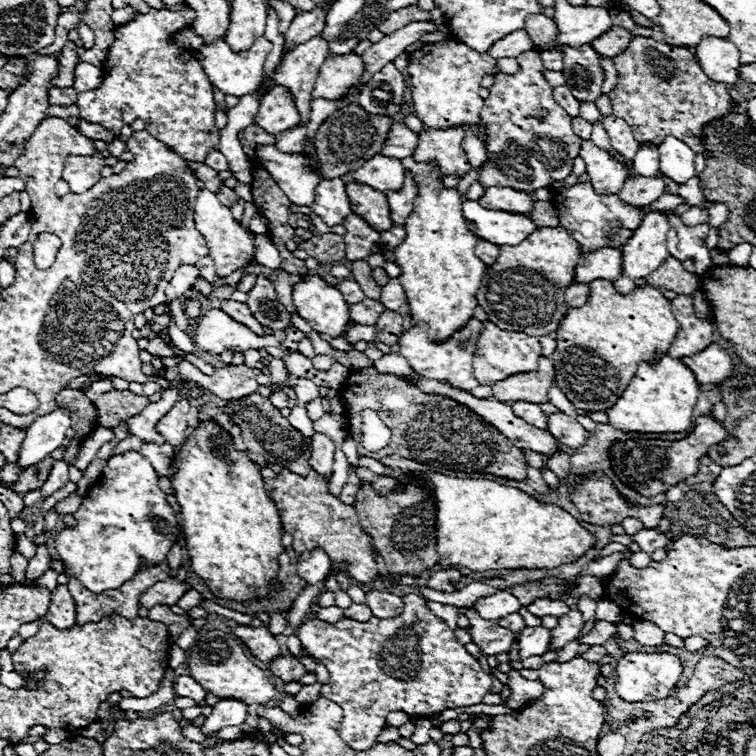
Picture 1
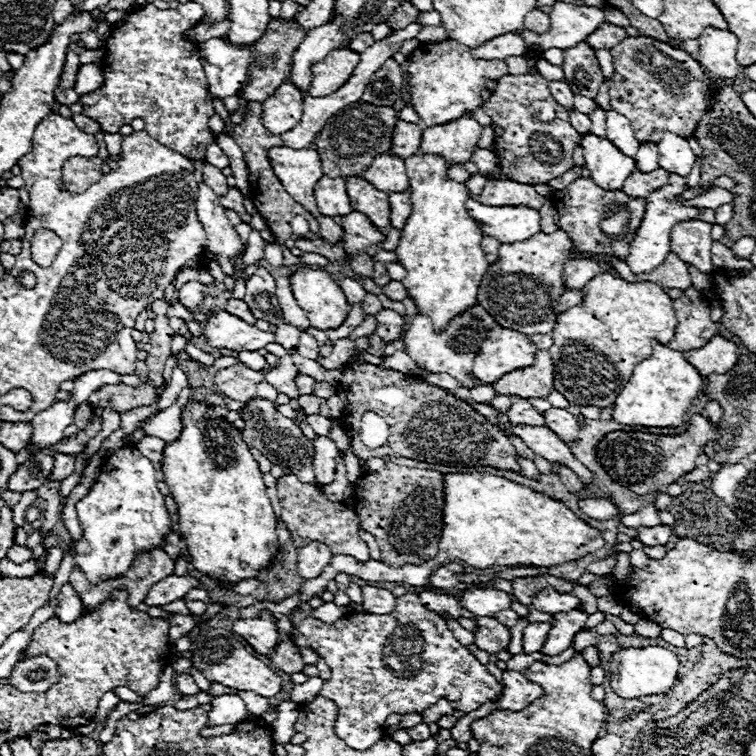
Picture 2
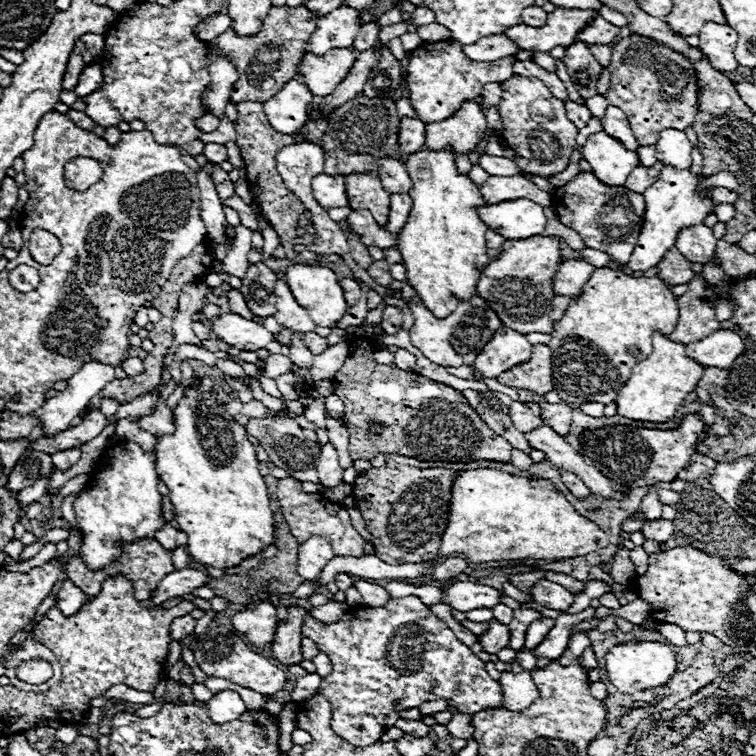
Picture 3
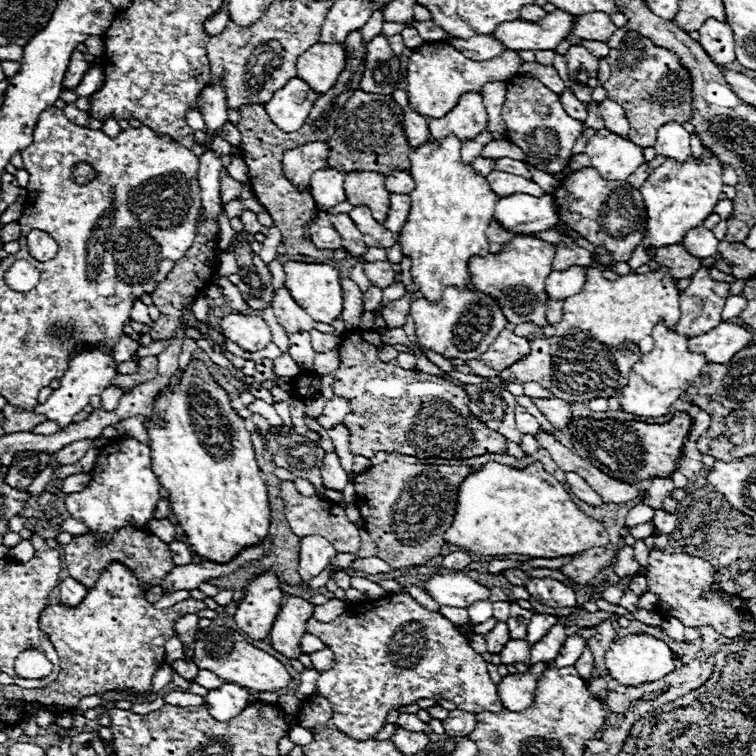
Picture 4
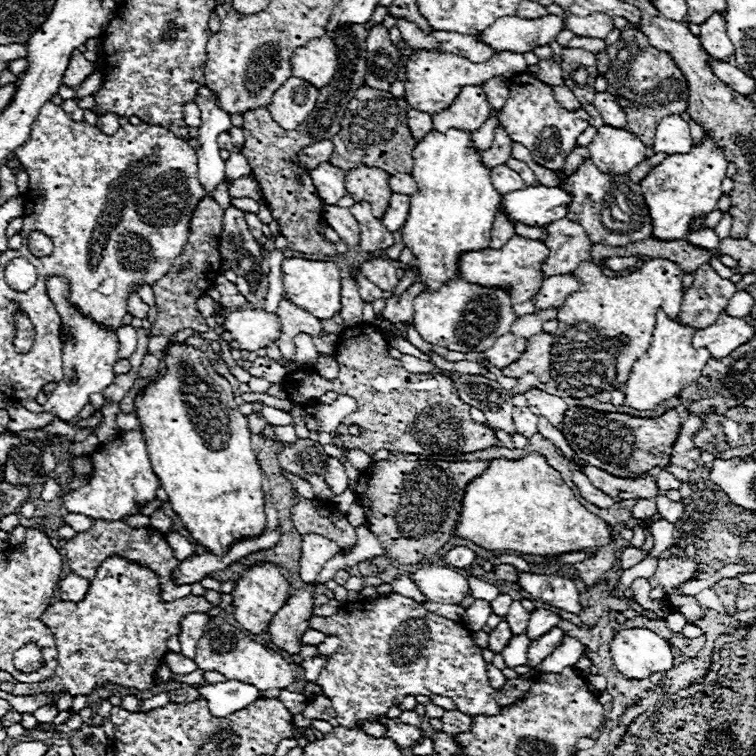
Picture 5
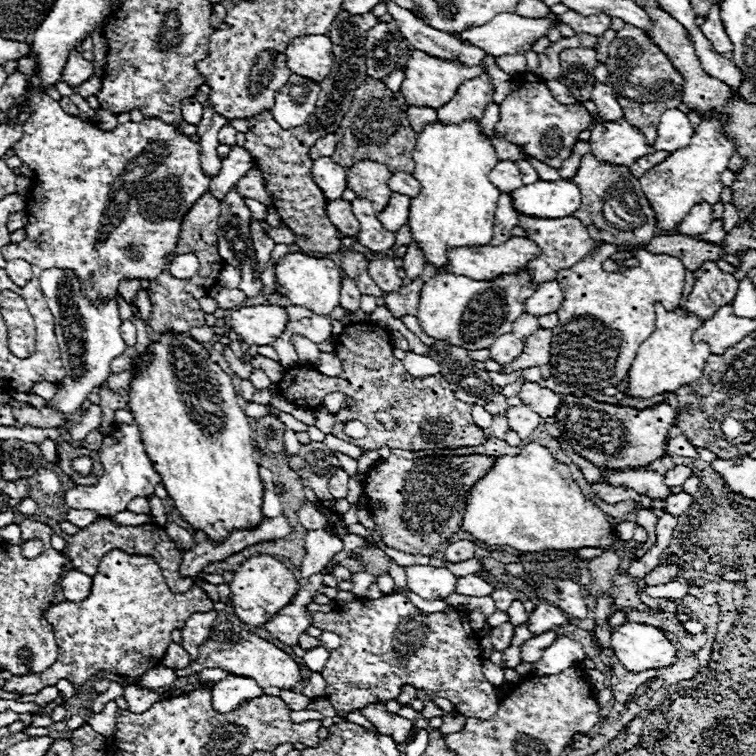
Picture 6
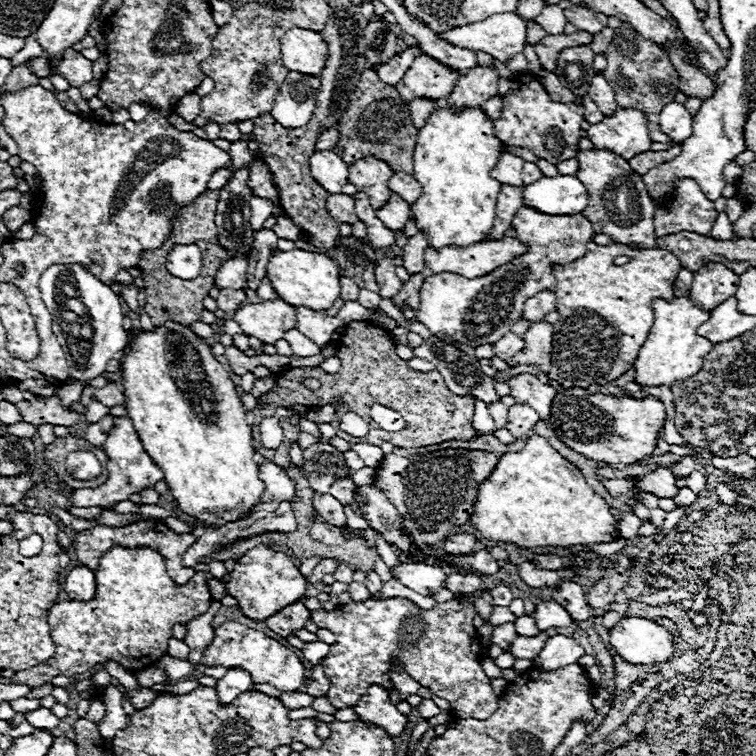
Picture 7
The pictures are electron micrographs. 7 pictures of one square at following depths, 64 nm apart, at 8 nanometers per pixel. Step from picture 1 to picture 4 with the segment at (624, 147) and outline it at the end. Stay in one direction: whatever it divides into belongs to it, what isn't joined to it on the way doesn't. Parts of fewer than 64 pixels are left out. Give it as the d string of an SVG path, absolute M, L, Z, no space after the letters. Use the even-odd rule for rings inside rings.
M604 100L600 106L598 106L602 118L604 118L604 126L606 130L622 136L622 138L628 138L630 134L630 126L628 126L628 118L622 110L622 106L618 106L616 102L612 100Z

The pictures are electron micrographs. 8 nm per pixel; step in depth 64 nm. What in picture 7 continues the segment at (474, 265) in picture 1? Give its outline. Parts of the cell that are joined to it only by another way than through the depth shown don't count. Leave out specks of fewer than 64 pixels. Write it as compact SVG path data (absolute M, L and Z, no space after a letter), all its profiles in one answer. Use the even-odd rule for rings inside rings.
M438 108L426 126L418 132L416 152L414 152L414 178L422 184L422 196L412 204L412 220L428 240L428 246L440 250L452 244L476 244L484 242L492 230L496 198L500 194L500 184L490 178L490 170L500 160L502 142L494 136L492 122L484 116L482 108L466 110L454 116L450 110Z

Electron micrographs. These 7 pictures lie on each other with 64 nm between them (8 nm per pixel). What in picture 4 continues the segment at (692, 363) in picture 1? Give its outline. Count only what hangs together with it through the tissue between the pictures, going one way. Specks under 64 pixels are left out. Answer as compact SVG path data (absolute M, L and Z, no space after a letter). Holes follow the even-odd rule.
M720 322L718 328L712 332L706 332L702 336L696 336L688 342L690 352L704 354L706 362L714 364L728 364L736 352L740 352L744 346L748 346L752 340L750 332L742 326Z

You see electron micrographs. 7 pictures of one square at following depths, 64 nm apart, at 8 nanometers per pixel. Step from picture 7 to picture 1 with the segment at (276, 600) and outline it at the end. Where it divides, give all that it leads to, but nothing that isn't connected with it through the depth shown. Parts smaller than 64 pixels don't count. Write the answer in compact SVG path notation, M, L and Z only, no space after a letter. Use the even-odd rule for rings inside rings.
M236 626L234 634L246 644L246 648L248 648L260 662L272 662L274 658L280 656L280 646L278 646L276 638L268 632L266 626L262 626L262 628Z

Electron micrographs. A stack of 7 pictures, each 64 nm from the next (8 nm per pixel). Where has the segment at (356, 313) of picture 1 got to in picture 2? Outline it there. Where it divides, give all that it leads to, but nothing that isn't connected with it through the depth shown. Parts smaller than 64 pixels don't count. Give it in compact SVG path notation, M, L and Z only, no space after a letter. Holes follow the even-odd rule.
M368 294L368 296L360 302L360 308L362 308L364 316L376 316L376 314L382 310L382 304L380 304L380 300L378 300L374 294Z

